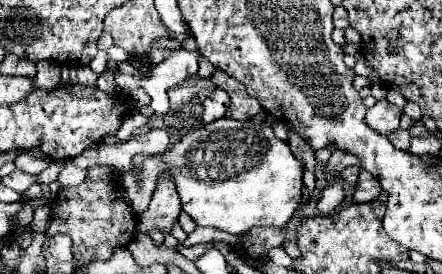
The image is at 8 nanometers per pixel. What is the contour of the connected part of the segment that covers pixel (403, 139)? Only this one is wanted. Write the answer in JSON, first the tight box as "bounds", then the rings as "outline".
{"bounds":[389,128,409,150],"outline":[[[403,128],[391,132],[391,134],[389,134],[389,140],[391,140],[391,144],[395,144],[395,146],[401,148],[401,150],[407,150],[407,148],[409,148],[409,132],[403,130]]]}

